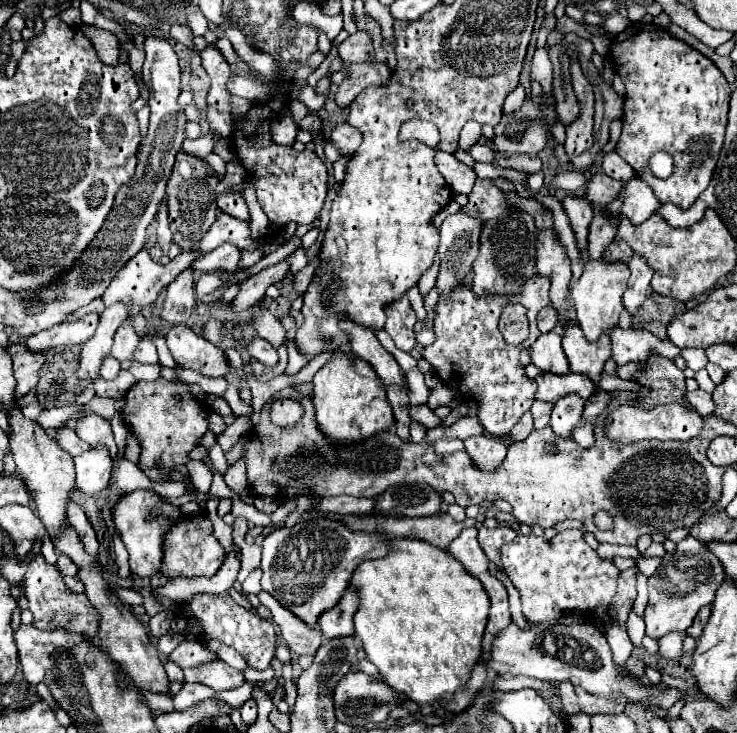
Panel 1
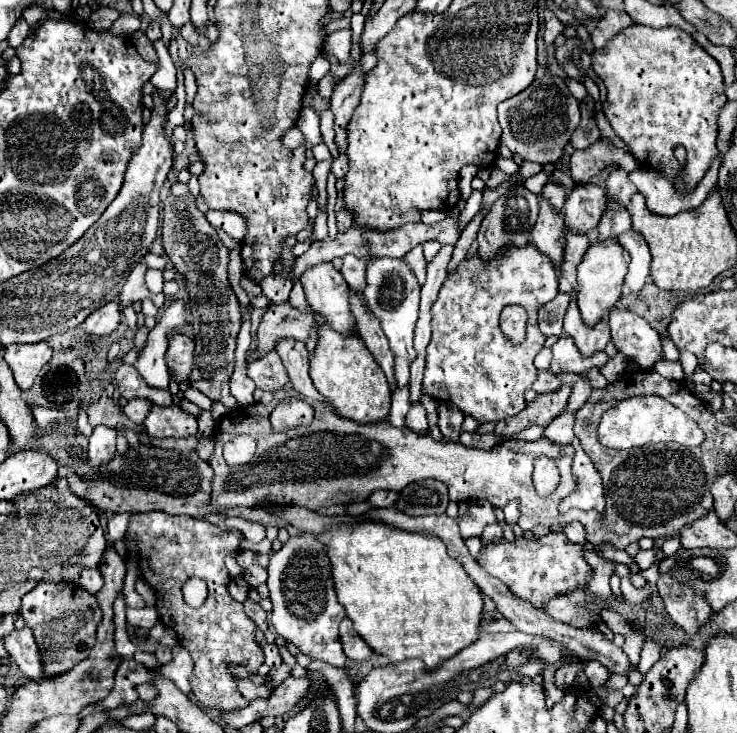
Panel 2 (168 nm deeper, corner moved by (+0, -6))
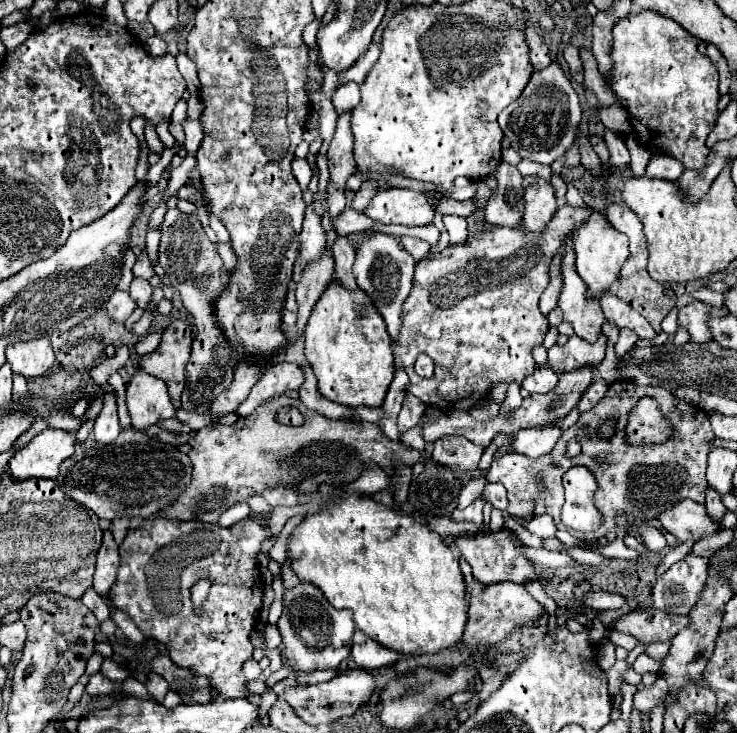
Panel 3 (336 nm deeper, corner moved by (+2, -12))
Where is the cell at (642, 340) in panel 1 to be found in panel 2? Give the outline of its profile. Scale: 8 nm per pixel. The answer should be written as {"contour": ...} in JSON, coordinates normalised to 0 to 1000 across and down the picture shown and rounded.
{"contour":[[[834,420],[829,423],[826,445],[834,475],[870,505],[883,505],[894,491],[900,491],[894,456],[864,428],[848,420]]]}

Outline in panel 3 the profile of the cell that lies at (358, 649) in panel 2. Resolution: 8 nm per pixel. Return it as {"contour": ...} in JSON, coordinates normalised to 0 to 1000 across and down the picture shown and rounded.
{"contour":[[[484,859],[482,868],[479,868],[476,895],[479,895],[484,909],[498,911],[498,914],[512,914],[517,909],[528,909],[528,906],[533,906],[536,900],[544,898],[541,889],[512,879],[506,870],[495,868],[490,859]]]}

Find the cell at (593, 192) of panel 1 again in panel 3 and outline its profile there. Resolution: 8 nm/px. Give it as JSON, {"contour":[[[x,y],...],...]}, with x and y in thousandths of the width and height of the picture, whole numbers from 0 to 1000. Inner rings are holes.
{"contour":[[[767,278],[753,289],[750,300],[742,303],[737,317],[718,317],[707,308],[661,311],[634,322],[628,333],[607,336],[593,347],[577,347],[577,352],[571,352],[563,363],[560,396],[544,426],[547,447],[533,469],[536,502],[555,513],[552,535],[601,562],[639,559],[658,546],[672,524],[707,521],[718,513],[718,508],[729,499],[720,486],[720,475],[737,467],[745,447],[742,434],[731,426],[731,407],[745,385],[745,355],[761,338],[761,327],[799,297],[799,289],[802,284],[796,281],[777,284]],[[571,480],[590,491],[588,516],[571,516],[560,505],[560,497]]]}

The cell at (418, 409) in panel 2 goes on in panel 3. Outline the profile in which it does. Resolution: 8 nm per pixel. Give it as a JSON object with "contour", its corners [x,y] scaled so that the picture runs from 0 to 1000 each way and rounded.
{"contour":[[[563,581],[558,587],[552,587],[550,592],[544,592],[544,603],[555,611],[563,611],[563,614],[574,614],[577,611],[577,600],[571,598],[571,584]]]}

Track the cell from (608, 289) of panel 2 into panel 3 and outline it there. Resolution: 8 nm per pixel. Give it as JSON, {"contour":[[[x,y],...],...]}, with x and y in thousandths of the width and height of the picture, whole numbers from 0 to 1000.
{"contour":[[[802,289],[802,295],[780,317],[780,347],[783,347],[783,374],[796,385],[799,404],[813,407],[815,398],[826,396],[829,387],[840,379],[840,368],[853,349],[853,325],[845,317],[837,317],[815,289]]]}

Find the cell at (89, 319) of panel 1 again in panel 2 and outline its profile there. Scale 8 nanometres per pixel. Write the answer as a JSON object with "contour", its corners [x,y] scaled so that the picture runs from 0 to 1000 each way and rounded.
{"contour":[[[148,412],[145,417],[129,423],[107,447],[126,458],[145,458],[161,445],[161,412]]]}

